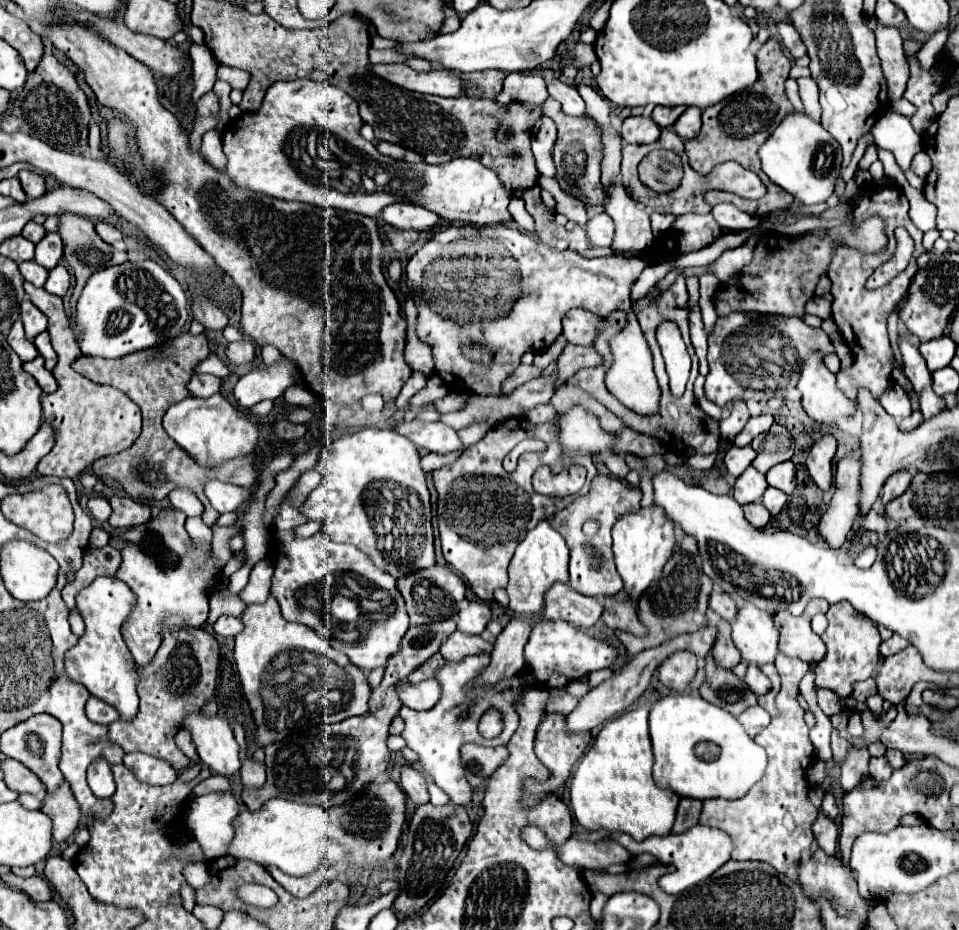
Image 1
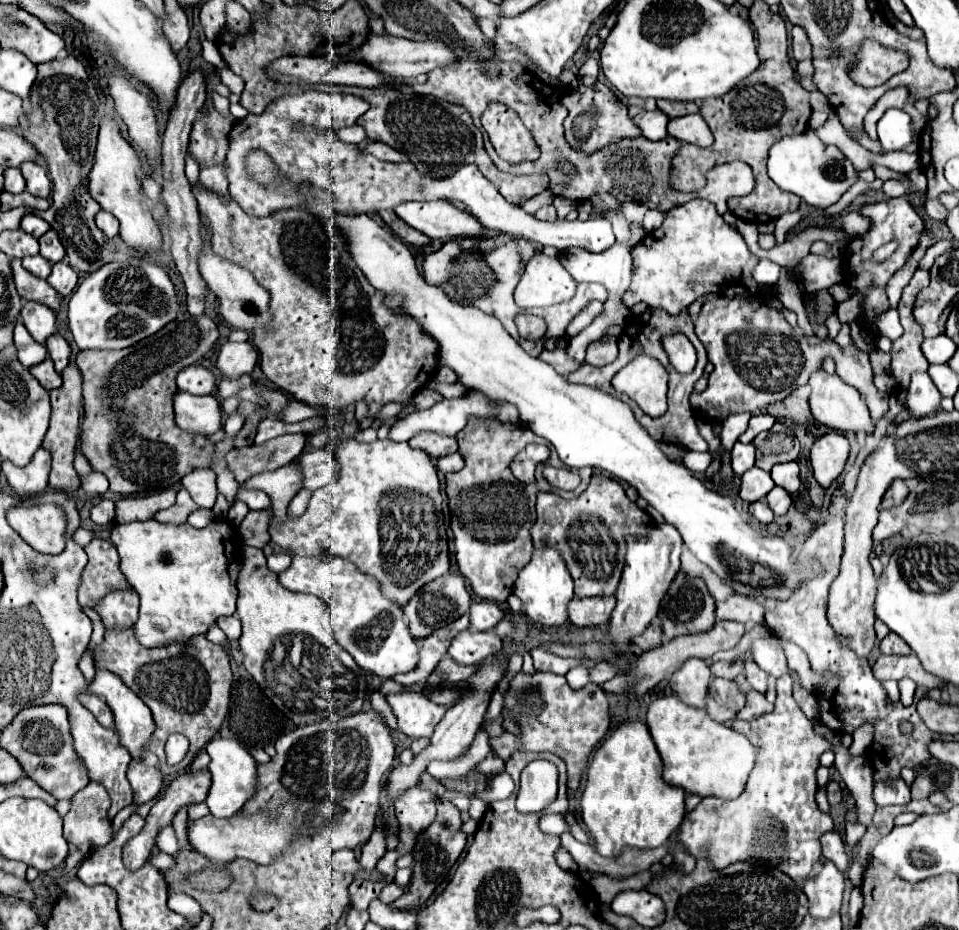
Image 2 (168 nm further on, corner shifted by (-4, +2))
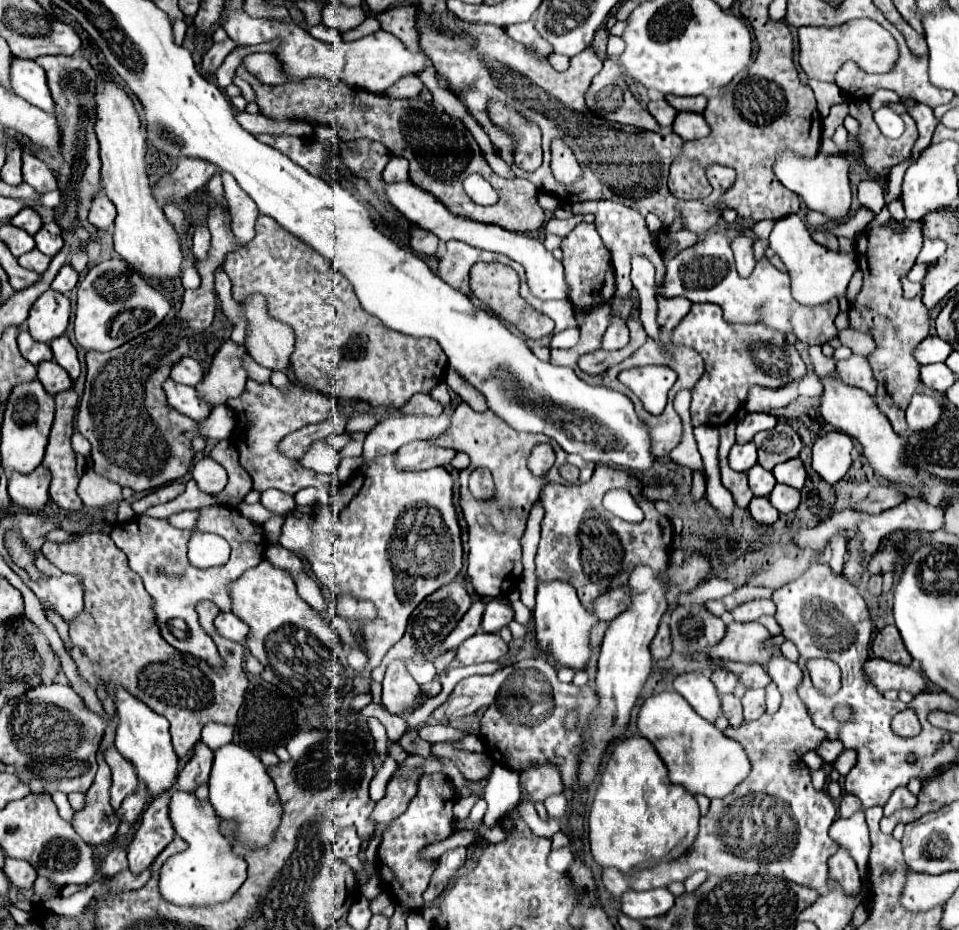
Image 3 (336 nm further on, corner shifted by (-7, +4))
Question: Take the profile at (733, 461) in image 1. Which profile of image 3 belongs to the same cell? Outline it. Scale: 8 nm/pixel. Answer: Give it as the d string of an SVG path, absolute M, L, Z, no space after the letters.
M753 442L749 444L735 444L729 452L729 466L737 472L747 472L751 466L757 464L757 448Z

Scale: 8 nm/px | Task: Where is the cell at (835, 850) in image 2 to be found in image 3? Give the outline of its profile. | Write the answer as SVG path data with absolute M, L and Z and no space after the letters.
M839 850L831 860L829 860L829 876L831 880L839 882L841 888L847 894L859 894L861 890L861 876L857 872L857 864L845 850Z

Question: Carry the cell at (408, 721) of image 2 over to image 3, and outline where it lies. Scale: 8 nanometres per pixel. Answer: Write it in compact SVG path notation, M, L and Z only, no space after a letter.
M393 660L387 664L383 678L383 706L397 716L407 716L405 712L415 704L419 696L419 684L409 674L403 660Z

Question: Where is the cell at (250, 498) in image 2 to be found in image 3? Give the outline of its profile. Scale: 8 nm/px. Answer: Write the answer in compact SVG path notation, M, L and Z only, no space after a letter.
M265 490L263 494L261 494L261 504L267 508L267 510L271 510L271 512L275 512L275 514L291 514L295 508L297 508L297 504L295 504L295 498L291 496L291 494L285 494L285 492L281 492L281 490Z

